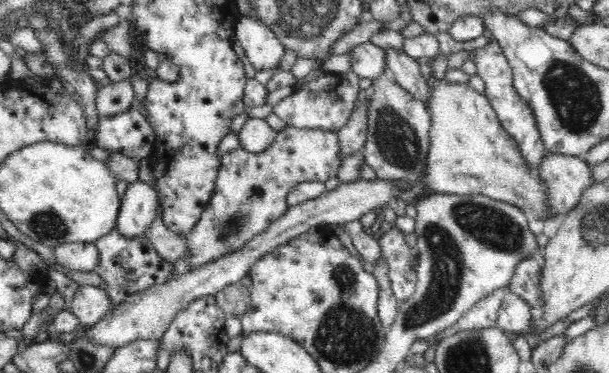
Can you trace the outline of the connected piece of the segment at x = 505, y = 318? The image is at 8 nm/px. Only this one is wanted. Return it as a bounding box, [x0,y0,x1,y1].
[497,287,535,335]

